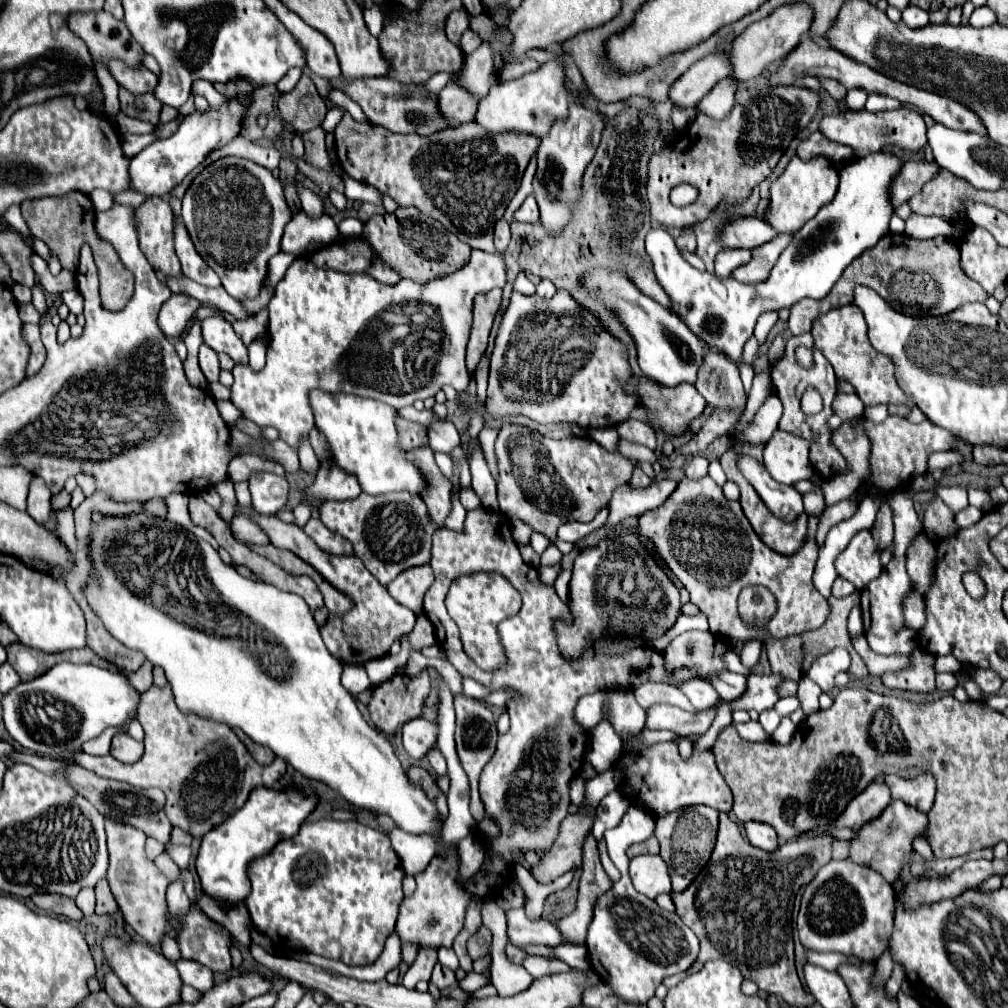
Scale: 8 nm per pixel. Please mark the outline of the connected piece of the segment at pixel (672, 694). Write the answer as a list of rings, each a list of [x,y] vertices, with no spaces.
[[[646,681],[634,689],[634,697],[636,697],[638,705],[644,709],[648,709],[654,703],[668,703],[668,705],[678,705],[682,709],[692,711],[692,705],[684,697],[684,693],[672,685],[660,685],[654,681]]]

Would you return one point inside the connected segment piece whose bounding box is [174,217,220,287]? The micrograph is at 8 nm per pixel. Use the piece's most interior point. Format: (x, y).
(194, 267)

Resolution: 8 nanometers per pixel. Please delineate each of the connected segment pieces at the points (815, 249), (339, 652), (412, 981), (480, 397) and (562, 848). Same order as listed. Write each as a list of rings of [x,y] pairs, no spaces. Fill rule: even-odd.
[[[890,151],[870,153],[868,157],[846,163],[840,171],[836,197],[792,235],[790,245],[782,251],[770,277],[762,283],[740,283],[732,277],[716,277],[708,271],[698,271],[680,257],[674,239],[666,229],[652,229],[646,235],[646,253],[654,263],[660,287],[668,291],[674,313],[694,335],[724,349],[732,359],[740,359],[742,347],[752,337],[762,313],[792,307],[804,297],[824,299],[846,265],[866,249],[872,249],[872,245],[890,231],[888,223],[894,207],[888,205],[888,195],[902,163],[902,157]]]
[[[240,503],[234,505],[234,513],[244,513],[248,519],[252,519],[258,527],[262,527],[266,531],[272,545],[290,549],[300,559],[308,561],[318,573],[322,573],[324,579],[328,579],[338,591],[346,593],[354,601],[354,609],[350,613],[340,615],[340,617],[328,617],[328,623],[324,627],[320,627],[322,639],[334,657],[338,657],[346,663],[360,665],[362,661],[386,655],[390,651],[390,645],[394,639],[398,639],[404,633],[414,629],[414,623],[416,623],[414,613],[410,609],[404,609],[396,601],[392,601],[386,587],[380,585],[380,581],[376,581],[376,577],[364,567],[364,563],[356,555],[338,557],[338,555],[326,553],[298,525],[284,523],[276,515],[260,515],[250,507],[242,507]]]
[[[420,949],[416,961],[406,971],[402,984],[408,989],[412,989],[418,981],[422,981],[422,979],[428,981],[434,965],[436,965],[436,949]]]
[[[482,355],[480,363],[476,368],[474,379],[477,385],[477,402],[484,403],[486,400],[486,390],[488,386],[488,374],[489,374],[489,359],[486,355]]]
[[[594,813],[588,817],[568,815],[566,821],[560,823],[560,833],[556,841],[550,845],[548,853],[538,853],[540,861],[530,867],[532,877],[538,883],[552,883],[562,873],[570,871],[574,865],[582,863],[582,843],[588,831],[592,829]]]

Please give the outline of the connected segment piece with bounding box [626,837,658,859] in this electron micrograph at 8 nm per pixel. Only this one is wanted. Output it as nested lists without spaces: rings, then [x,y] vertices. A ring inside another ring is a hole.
[[[650,837],[648,841],[642,841],[642,843],[636,843],[636,845],[628,847],[626,853],[628,853],[630,859],[636,857],[636,855],[642,855],[642,853],[652,853],[652,855],[656,855],[656,853],[658,853],[658,841],[656,841],[654,837]]]

